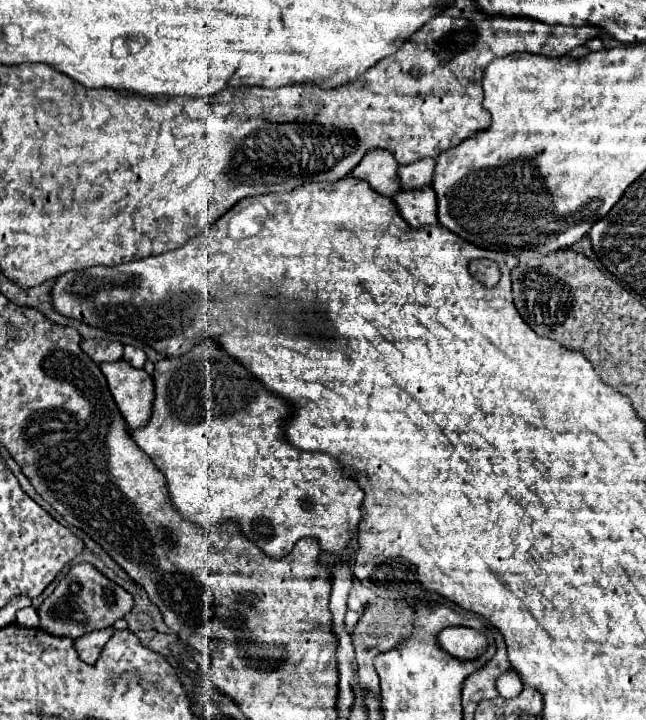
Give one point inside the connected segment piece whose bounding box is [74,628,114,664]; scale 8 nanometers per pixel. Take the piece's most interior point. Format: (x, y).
(89, 647)

